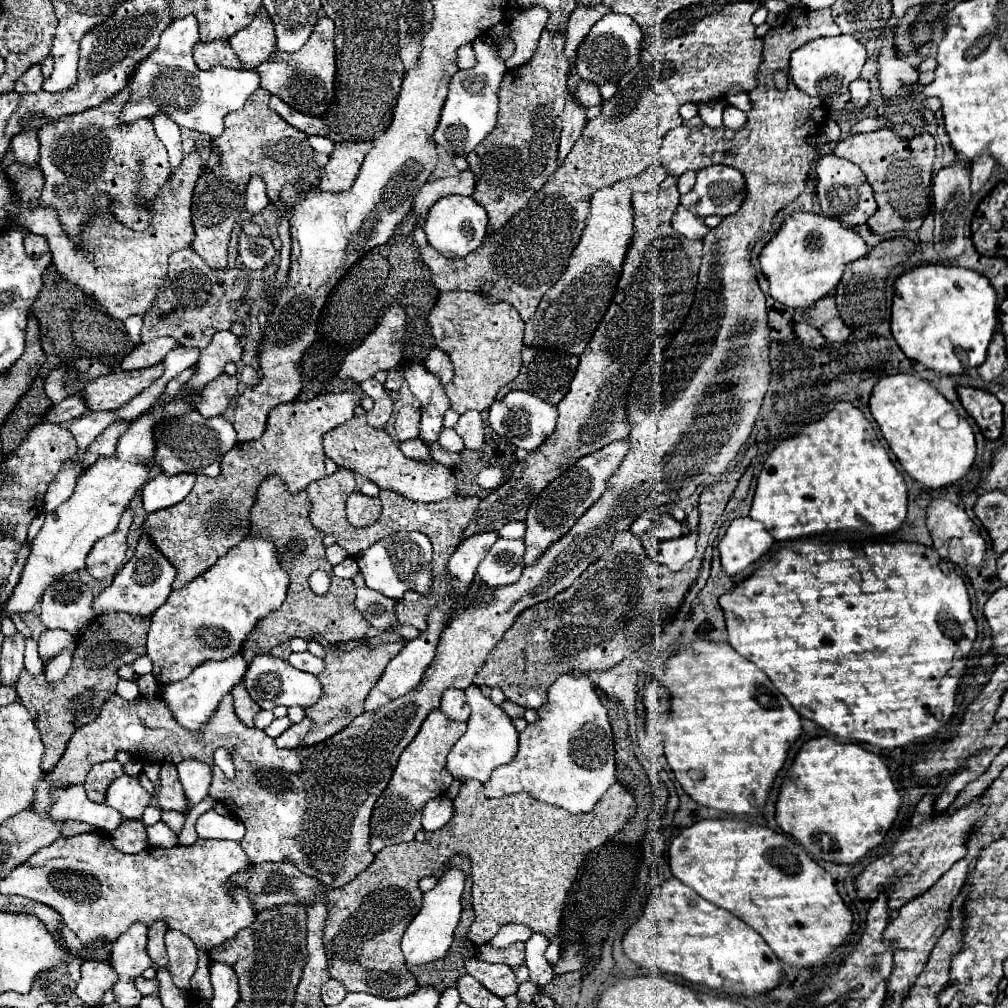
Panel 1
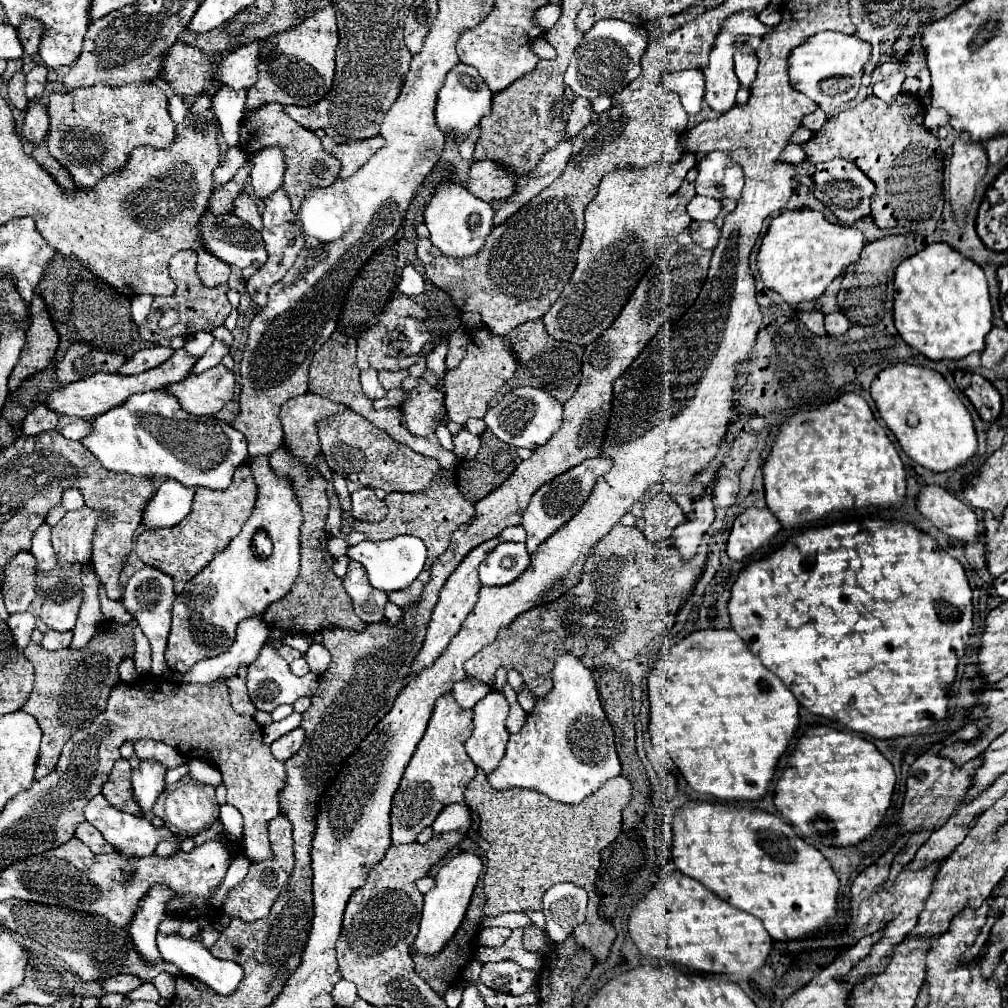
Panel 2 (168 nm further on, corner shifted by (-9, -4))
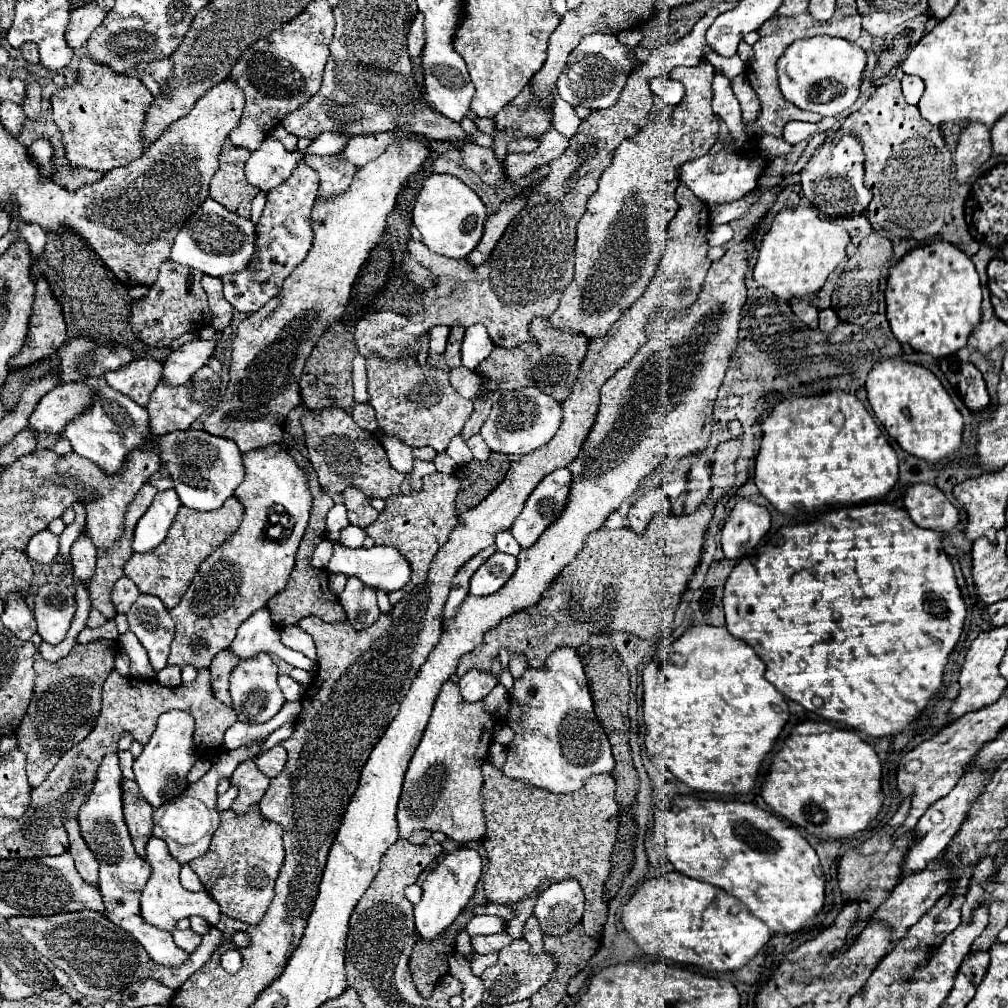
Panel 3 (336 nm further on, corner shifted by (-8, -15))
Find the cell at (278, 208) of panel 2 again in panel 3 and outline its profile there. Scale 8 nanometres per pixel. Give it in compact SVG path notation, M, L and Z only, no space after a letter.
M299 161L299 167L295 167L293 175L285 183L275 187L271 195L267 195L267 203L257 225L257 241L255 241L261 251L261 269L255 273L245 269L241 273L231 273L221 277L227 301L241 313L255 313L257 309L261 309L271 297L279 293L285 277L289 277L291 271L305 259L313 243L309 213L317 197L317 187L319 187L319 175L315 175L315 171L311 171L307 165L303 165L303 161Z

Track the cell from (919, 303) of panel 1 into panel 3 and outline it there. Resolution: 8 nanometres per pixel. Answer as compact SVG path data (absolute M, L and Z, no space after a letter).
M947 241L917 247L911 253L907 253L897 265L893 265L889 269L885 299L887 299L887 319L897 341L907 343L915 351L933 355L937 359L953 355L959 349L963 349L967 345L969 335L981 323L981 285L975 265L963 251L959 251Z

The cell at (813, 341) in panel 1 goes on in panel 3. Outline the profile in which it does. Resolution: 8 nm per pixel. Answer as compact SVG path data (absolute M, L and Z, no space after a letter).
M793 303L793 313L795 313L807 327L811 327L813 331L817 329L819 311L817 311L813 305L807 305L807 303Z

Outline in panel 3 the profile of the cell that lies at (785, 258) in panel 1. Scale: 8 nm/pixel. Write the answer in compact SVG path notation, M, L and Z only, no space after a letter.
M805 205L783 207L761 241L757 265L753 269L753 279L763 289L775 293L781 301L787 303L793 297L803 299L817 295L825 285L827 277L831 275L831 271L847 259L845 249L849 243L851 237L843 229L843 225L817 217L817 211L813 207Z

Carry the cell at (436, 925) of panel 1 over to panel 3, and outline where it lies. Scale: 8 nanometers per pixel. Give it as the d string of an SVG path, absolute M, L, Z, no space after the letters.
M461 847L449 855L445 855L439 865L429 871L423 881L423 899L415 905L415 927L425 941L435 941L447 927L455 921L455 917L467 907L469 899L475 893L475 885L481 879L481 857L475 849Z

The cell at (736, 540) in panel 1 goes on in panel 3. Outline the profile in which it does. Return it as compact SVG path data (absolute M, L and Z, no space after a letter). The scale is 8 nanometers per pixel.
M743 501L737 503L723 527L723 553L727 559L739 561L753 553L763 537L769 533L771 517L761 505Z

